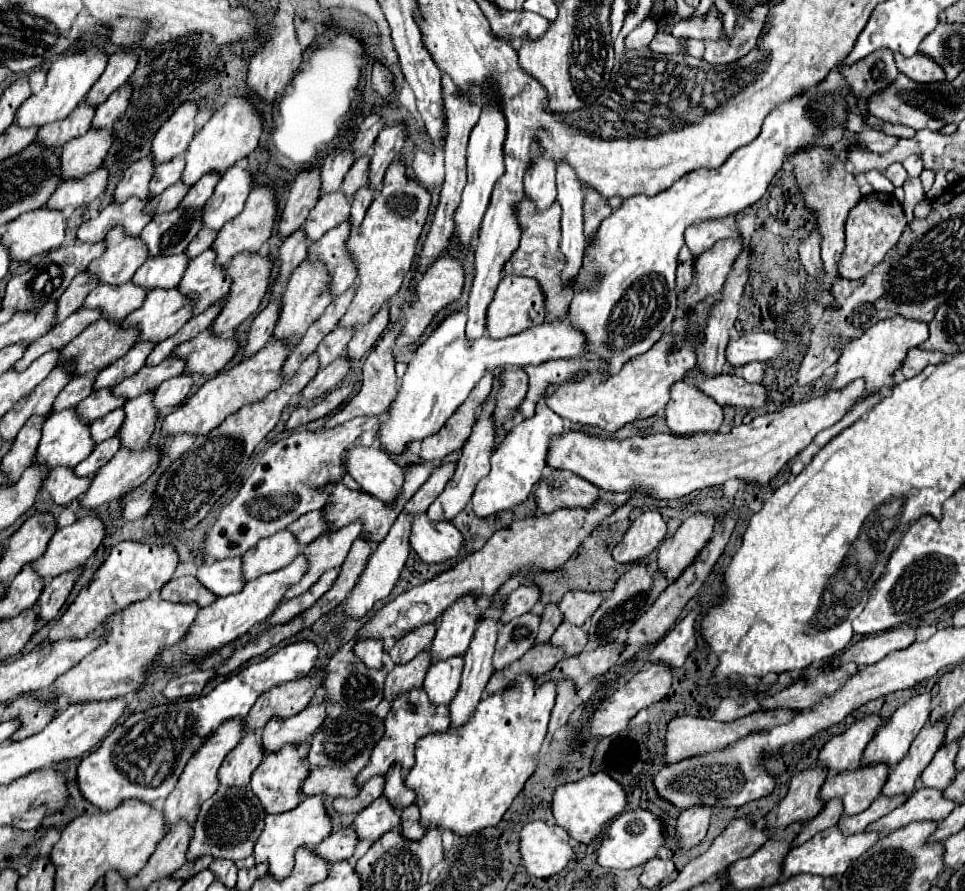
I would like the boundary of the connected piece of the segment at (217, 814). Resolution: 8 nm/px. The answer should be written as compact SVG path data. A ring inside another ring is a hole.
M219 787L217 795L207 799L197 815L195 833L189 843L187 861L195 861L201 855L211 855L215 859L229 859L233 863L239 863L247 859L253 853L253 843L263 831L263 819L265 809L261 807L261 801L249 791L249 787ZM209 839L237 839L237 845L223 845L223 843L211 843Z

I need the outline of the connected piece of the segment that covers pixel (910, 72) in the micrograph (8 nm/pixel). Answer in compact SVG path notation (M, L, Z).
M897 53L895 63L901 73L905 73L909 79L915 79L919 83L931 83L931 81L945 79L945 71L941 69L941 65L921 53L917 53L913 57L903 57L901 53Z

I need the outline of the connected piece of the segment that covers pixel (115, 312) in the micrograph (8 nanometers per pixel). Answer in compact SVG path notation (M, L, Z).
M125 283L121 287L97 285L89 297L85 299L83 307L87 309L101 309L101 317L113 323L121 323L131 311L141 307L147 291L141 287L133 287L133 283Z

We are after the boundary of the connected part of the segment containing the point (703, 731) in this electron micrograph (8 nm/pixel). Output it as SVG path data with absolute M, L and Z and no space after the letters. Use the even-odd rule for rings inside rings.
M777 709L777 711L755 711L747 717L735 719L731 723L719 723L713 719L705 719L705 717L691 717L691 715L683 715L683 717L675 717L669 725L667 725L667 753L665 753L665 761L667 763L679 763L683 759L691 759L691 757L699 757L705 753L713 753L713 751L721 751L733 743L737 743L739 739L747 737L749 733L759 733L761 729L767 729L769 725L779 725L779 723L789 723L799 711L791 711L791 709Z

